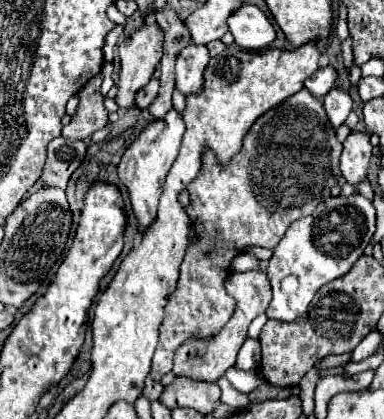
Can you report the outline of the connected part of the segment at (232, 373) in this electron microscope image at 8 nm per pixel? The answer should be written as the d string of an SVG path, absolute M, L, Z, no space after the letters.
M229 368L225 372L225 376L231 380L231 384L243 392L243 394L249 394L251 390L255 390L263 378L261 378L261 372L259 370L251 370L251 372L243 372L243 370L237 370L237 368Z

